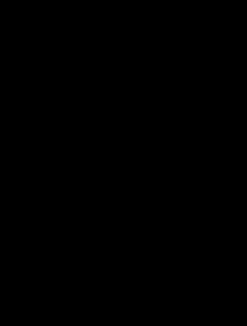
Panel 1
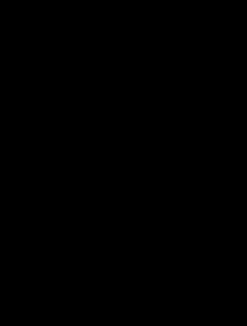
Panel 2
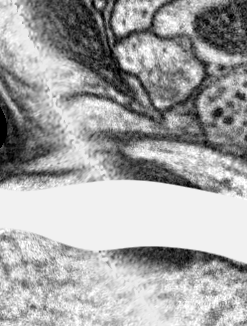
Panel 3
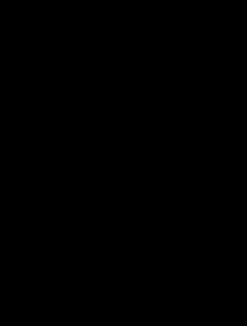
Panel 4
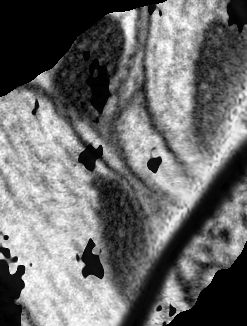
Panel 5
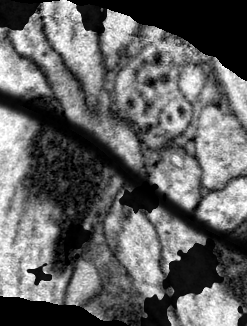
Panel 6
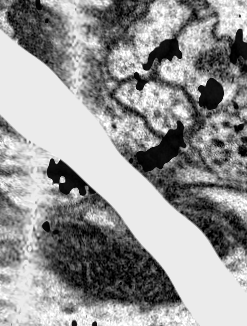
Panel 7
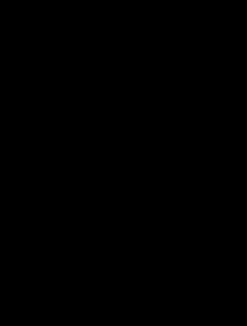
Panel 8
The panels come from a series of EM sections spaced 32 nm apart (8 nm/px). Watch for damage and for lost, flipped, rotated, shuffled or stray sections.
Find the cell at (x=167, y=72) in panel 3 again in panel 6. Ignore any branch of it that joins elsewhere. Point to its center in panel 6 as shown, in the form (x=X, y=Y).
(x=175, y=180)

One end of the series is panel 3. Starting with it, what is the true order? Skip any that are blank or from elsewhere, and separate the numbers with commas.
3, 5, 7, 6

